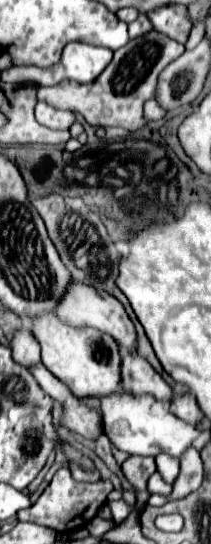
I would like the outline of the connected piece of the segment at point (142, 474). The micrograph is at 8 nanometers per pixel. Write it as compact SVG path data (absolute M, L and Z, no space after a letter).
M128 457L122 463L122 471L124 471L126 479L138 489L138 501L148 501L146 483L148 483L150 475L156 471L154 457Z

